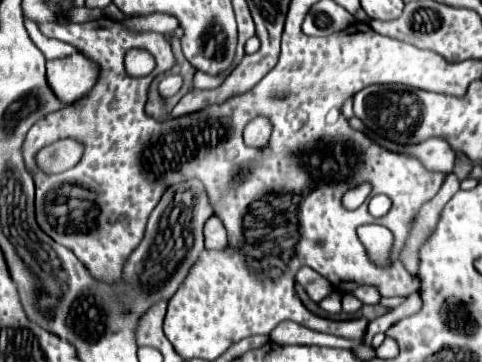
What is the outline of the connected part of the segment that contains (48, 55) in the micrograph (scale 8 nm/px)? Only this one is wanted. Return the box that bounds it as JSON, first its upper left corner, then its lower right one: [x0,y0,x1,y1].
[25,17,77,59]

